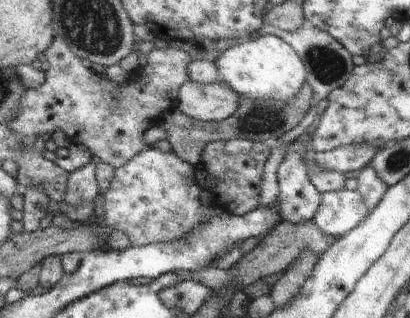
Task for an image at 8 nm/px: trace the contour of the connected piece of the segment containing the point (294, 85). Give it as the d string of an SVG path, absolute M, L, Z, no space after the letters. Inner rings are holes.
M262 35L251 37L250 41L218 53L214 63L217 65L220 79L240 96L268 101L290 102L306 82L306 70L296 50L277 36Z

